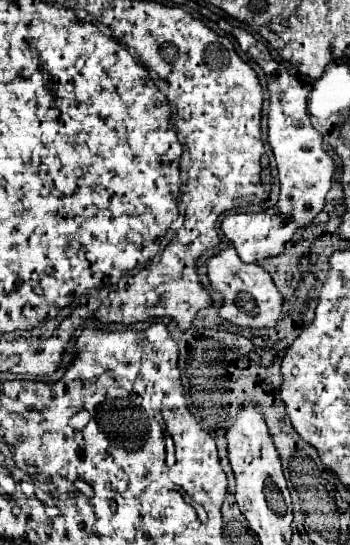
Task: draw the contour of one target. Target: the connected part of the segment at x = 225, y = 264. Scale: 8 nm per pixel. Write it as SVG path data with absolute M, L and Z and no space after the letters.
M234 246L214 254L206 262L206 276L210 280L210 286L214 292L222 296L222 308L220 318L236 324L236 326L248 326L248 328L268 328L274 326L278 318L282 318L280 304L284 302L280 292L276 290L270 274L258 266L258 264L246 264L236 254Z

